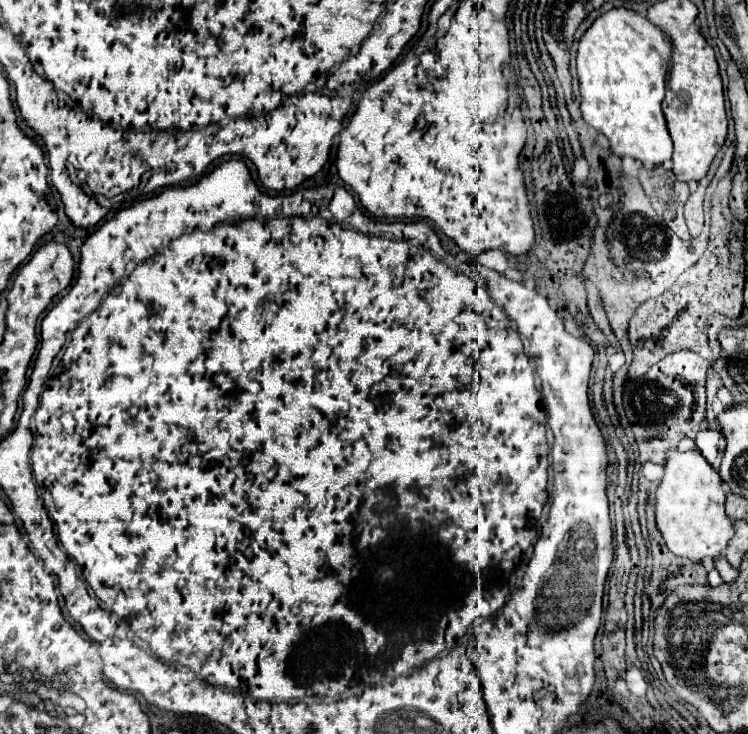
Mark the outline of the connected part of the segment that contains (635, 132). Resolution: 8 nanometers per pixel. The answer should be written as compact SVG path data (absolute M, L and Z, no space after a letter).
M612 8L602 14L580 38L578 46L578 78L582 92L582 116L584 120L602 132L610 140L610 152L618 158L634 158L644 164L644 168L660 166L672 156L672 140L666 128L666 118L662 114L662 98L666 90L666 72L670 62L670 42L668 38L652 26L646 18L636 16L626 8Z

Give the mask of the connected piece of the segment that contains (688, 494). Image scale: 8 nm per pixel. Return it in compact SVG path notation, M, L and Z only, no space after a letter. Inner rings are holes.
M670 450L668 452L666 464L664 464L664 478L656 490L656 524L658 524L662 538L666 540L666 546L670 548L670 552L690 558L694 562L700 562L704 556L716 558L724 552L724 546L732 538L732 520L724 512L726 494L722 492L720 484L722 484L722 480L718 476L718 472L704 460L704 456L698 450L686 450L686 452ZM698 506L712 506L712 508L708 514L700 514Z

